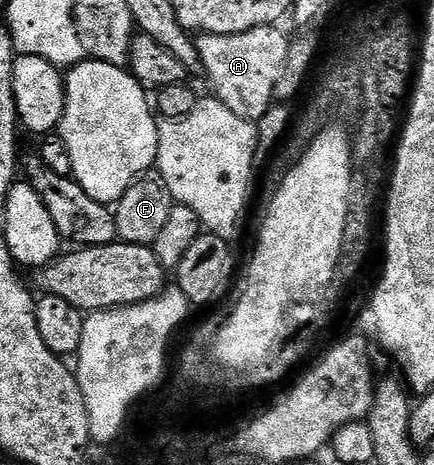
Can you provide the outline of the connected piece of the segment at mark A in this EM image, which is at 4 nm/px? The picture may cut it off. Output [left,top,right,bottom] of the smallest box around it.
[197,26,291,121]

